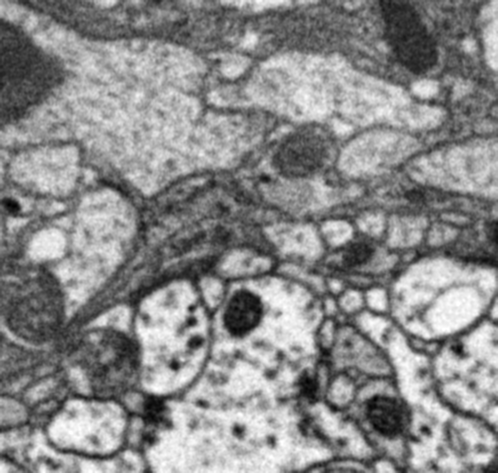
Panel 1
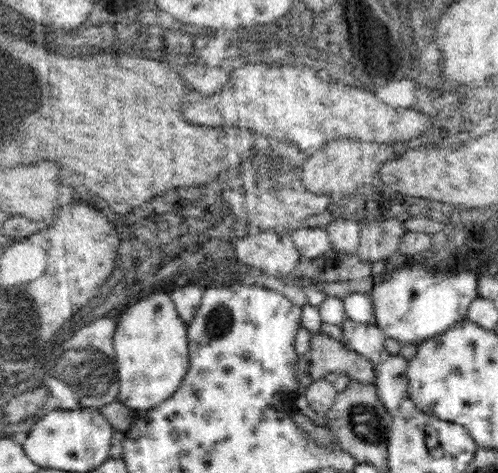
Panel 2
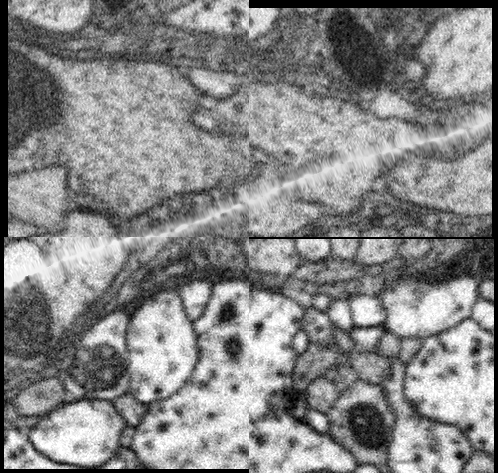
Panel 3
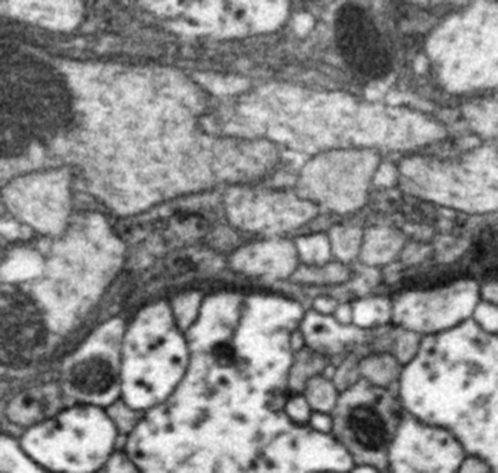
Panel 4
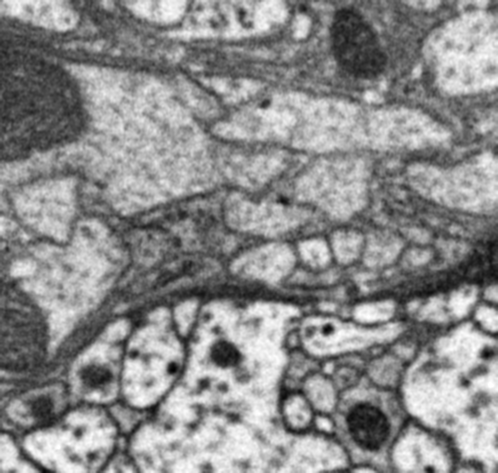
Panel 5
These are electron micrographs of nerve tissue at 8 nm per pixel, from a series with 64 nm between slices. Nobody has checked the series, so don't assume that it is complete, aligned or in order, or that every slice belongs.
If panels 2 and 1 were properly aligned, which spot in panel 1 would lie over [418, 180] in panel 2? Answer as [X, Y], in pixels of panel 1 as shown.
[446, 176]

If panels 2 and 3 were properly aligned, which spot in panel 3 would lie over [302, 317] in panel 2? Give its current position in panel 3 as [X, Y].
[303, 317]

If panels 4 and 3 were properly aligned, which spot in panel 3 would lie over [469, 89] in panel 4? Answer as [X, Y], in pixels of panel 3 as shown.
[458, 99]

